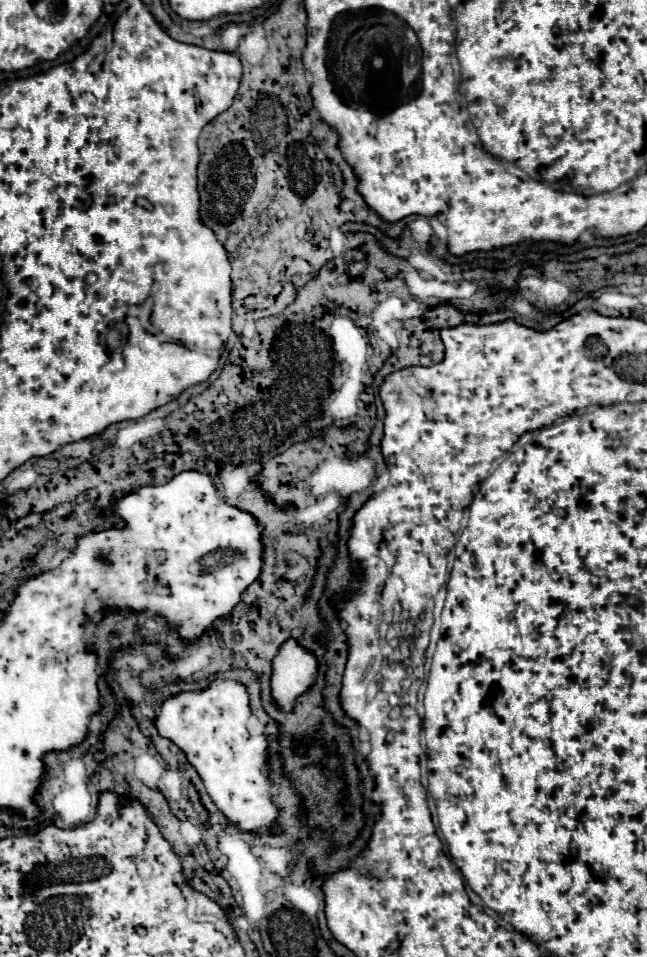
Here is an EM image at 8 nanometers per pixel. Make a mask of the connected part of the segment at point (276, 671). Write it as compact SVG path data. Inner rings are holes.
M296 637L286 639L272 659L270 689L276 707L286 713L294 711L298 697L304 695L316 683L316 677L316 655L304 645L300 645Z

